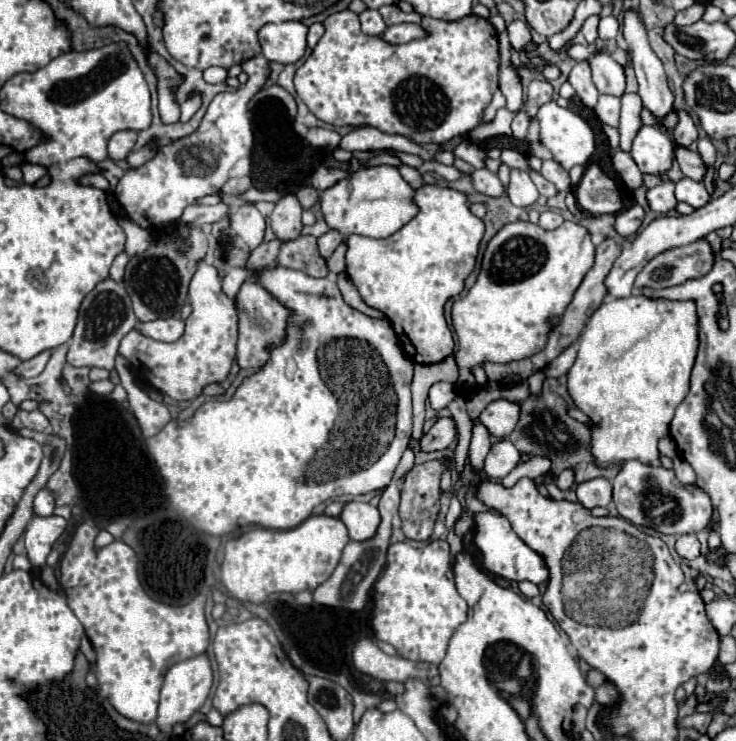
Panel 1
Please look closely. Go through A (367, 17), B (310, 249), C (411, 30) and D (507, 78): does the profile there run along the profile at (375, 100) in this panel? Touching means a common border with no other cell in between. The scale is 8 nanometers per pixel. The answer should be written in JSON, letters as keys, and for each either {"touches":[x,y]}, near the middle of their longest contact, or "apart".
{"A":{"touches":[363,31]},"B":"apart","C":{"touches":[407,41]},"D":{"touches":[499,59]}}

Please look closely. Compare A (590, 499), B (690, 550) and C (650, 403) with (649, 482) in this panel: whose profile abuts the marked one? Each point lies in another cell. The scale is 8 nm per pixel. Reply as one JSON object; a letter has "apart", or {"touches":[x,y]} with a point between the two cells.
{"A":{"touches":[611,492]},"B":{"touches":[685,533]},"C":{"touches":[641,462]}}

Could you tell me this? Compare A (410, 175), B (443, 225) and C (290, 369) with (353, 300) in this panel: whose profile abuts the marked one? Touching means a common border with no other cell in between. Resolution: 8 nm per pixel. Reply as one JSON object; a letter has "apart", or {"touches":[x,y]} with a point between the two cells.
{"A":"apart","B":{"touches":[361,297]},"C":{"touches":[351,305]}}

